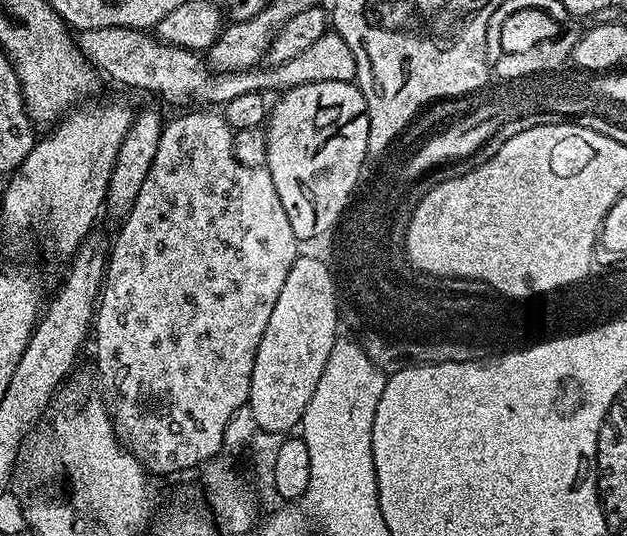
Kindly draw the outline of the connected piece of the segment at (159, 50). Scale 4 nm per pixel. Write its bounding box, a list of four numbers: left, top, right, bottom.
[76,27,356,109]

